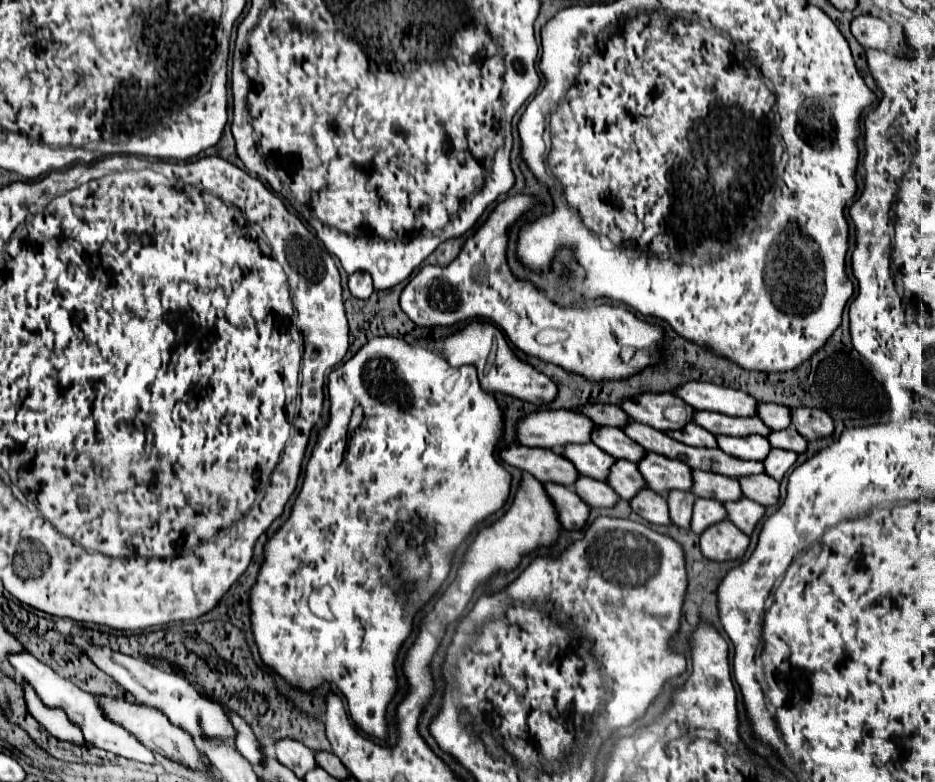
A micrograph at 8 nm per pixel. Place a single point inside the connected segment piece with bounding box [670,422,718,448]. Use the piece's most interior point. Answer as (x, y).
(693, 435)

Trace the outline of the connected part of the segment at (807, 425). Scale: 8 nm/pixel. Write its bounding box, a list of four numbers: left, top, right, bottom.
[792,408,834,440]

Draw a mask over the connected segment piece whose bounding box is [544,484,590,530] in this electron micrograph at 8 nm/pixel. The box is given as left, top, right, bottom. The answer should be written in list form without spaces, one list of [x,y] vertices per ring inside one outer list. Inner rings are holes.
[[[544,484],[546,492],[556,504],[560,522],[566,530],[582,530],[588,516],[590,516],[590,506],[568,486],[560,484]]]

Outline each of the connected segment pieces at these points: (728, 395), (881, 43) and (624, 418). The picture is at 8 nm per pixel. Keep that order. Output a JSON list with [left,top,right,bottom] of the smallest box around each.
[[674,382,758,416],[852,16,892,50],[580,404,630,428]]

